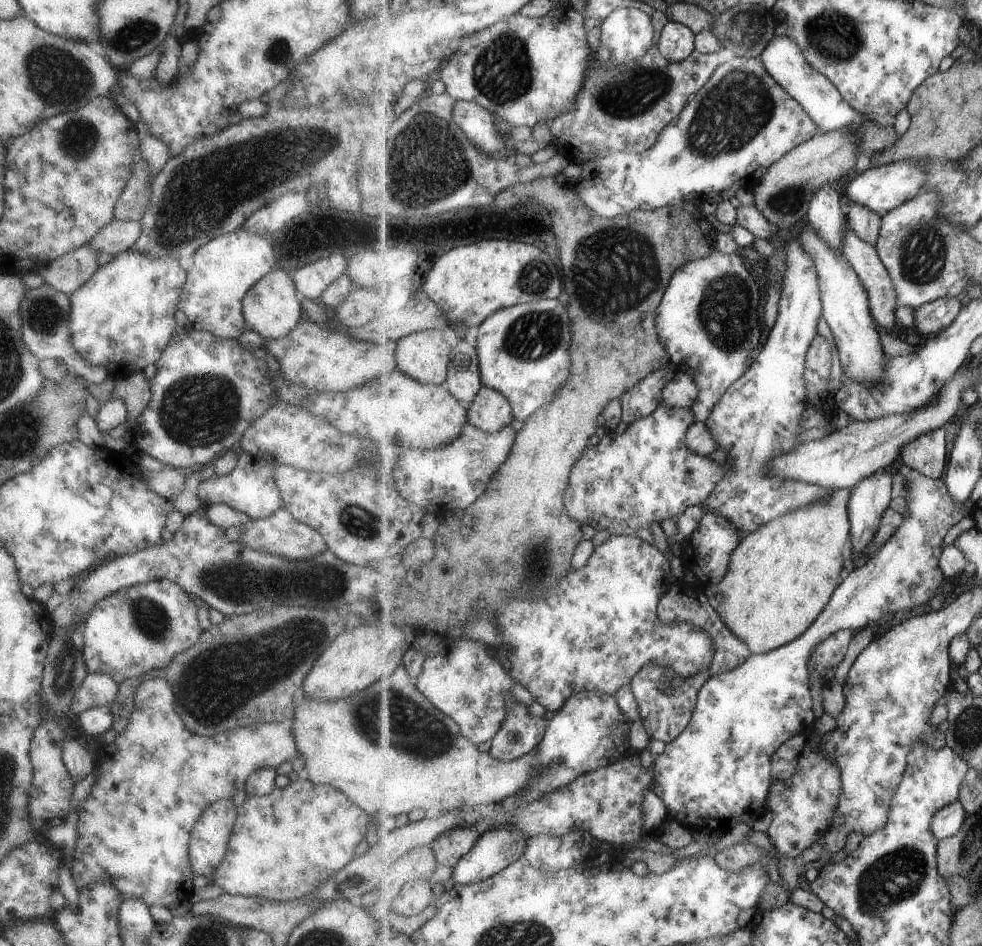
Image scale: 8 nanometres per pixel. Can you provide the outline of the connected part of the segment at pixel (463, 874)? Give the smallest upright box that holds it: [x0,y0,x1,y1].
[453,830,527,886]

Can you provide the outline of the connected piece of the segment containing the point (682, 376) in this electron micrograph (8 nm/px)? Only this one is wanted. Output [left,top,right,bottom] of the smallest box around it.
[660,371,699,408]

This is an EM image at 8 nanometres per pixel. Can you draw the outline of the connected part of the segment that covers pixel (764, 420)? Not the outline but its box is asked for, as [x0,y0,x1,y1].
[705,238,835,535]

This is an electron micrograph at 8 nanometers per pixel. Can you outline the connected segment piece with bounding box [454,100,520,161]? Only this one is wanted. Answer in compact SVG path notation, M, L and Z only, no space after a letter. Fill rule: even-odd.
M459 100L455 104L454 108L454 120L457 126L465 132L465 136L485 154L489 156L501 156L505 160L513 161L516 154L520 151L517 150L518 142L508 136L502 136L497 132L497 124L495 124L495 118L488 109L483 108L475 101Z

